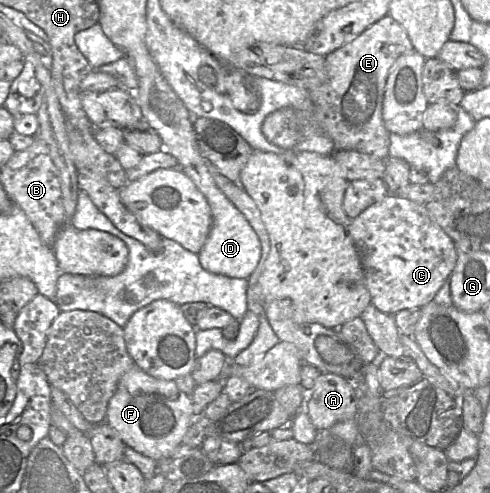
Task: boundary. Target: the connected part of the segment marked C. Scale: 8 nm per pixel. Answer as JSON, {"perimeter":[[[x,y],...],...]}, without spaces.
{"perimeter":[[[389,194],[351,220],[350,234],[359,252],[371,304],[388,315],[421,308],[433,301],[458,259],[454,241],[434,223],[426,205]]]}

